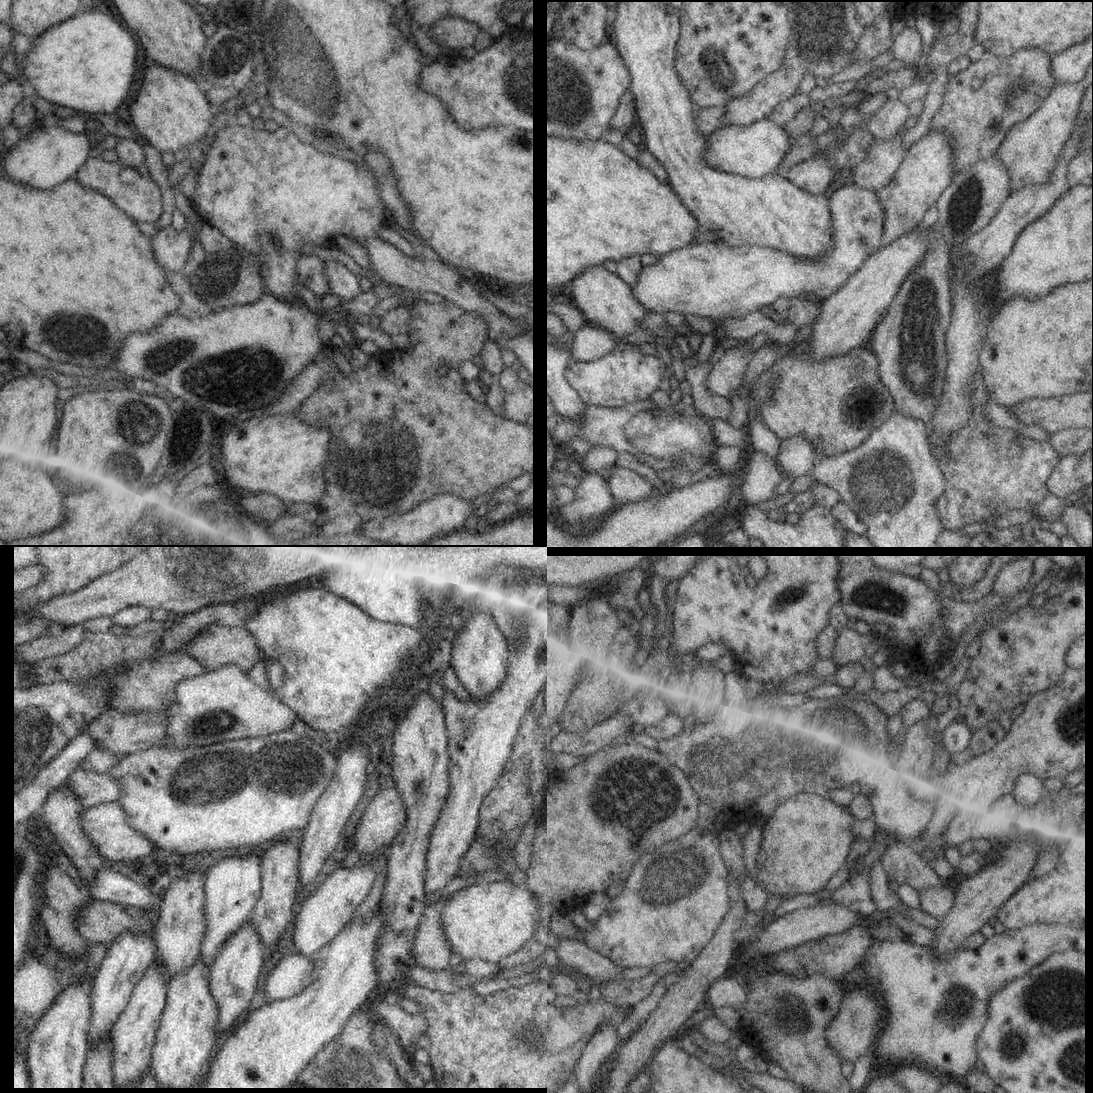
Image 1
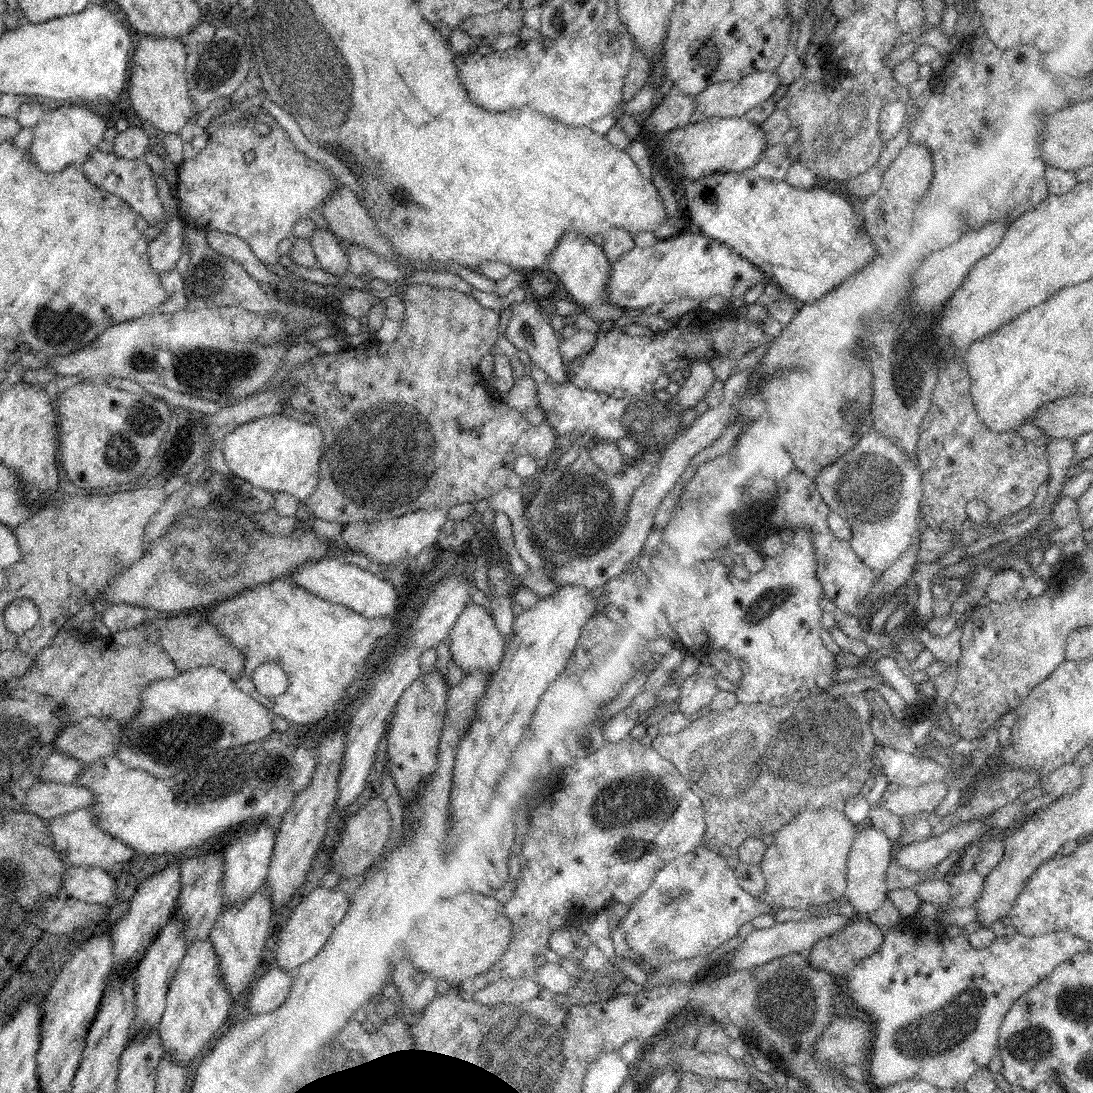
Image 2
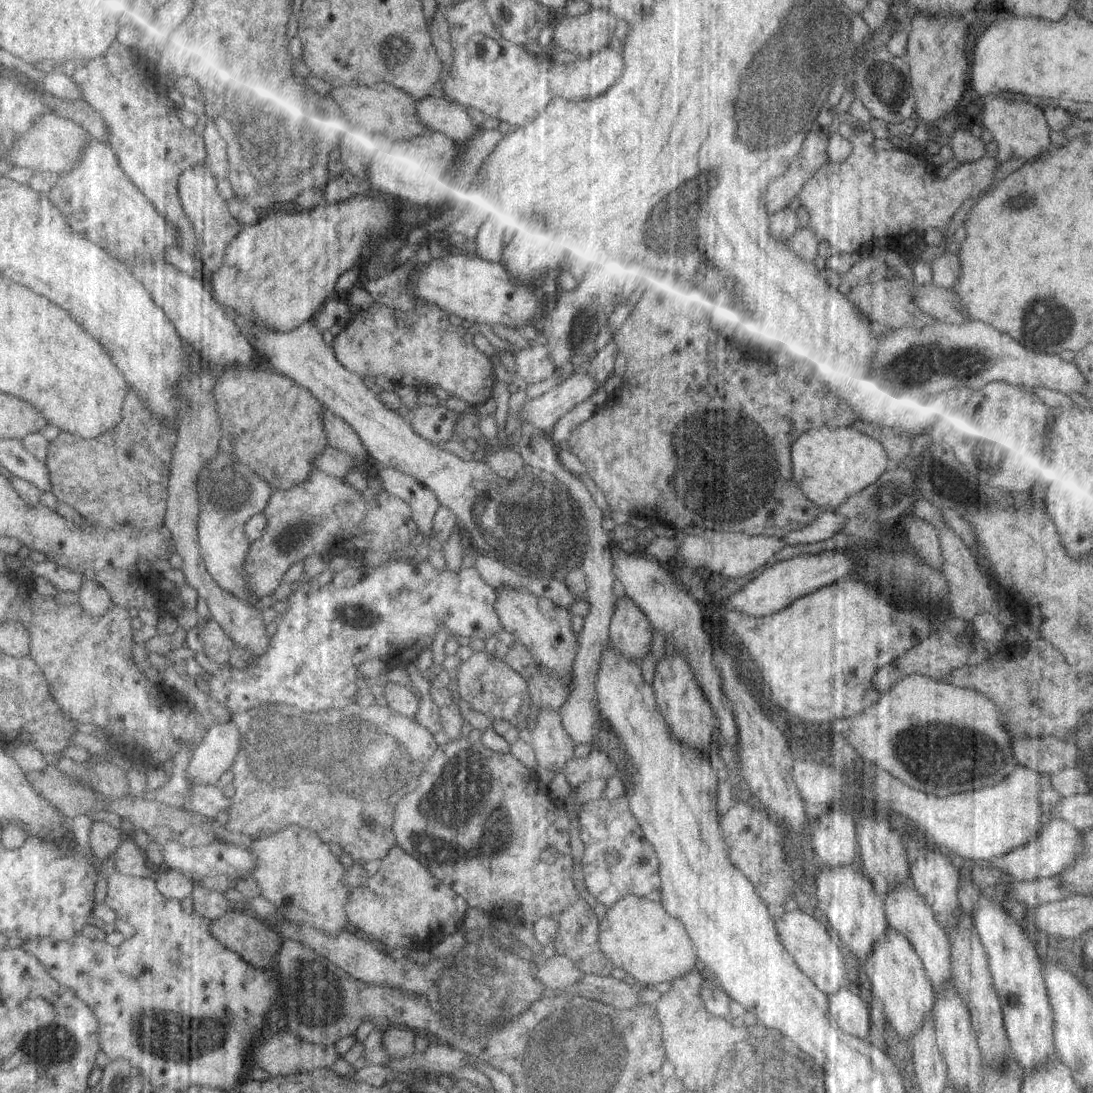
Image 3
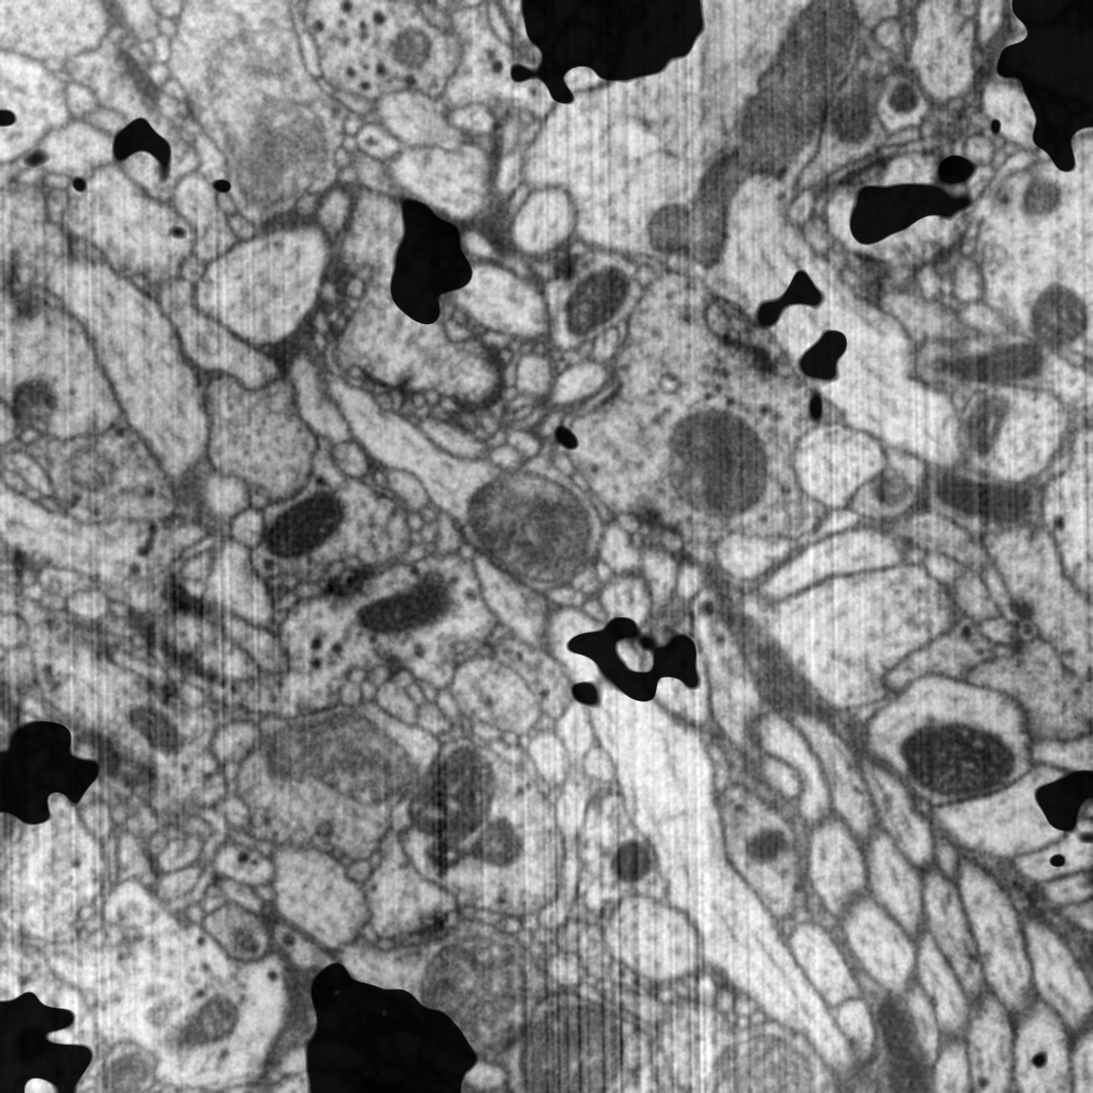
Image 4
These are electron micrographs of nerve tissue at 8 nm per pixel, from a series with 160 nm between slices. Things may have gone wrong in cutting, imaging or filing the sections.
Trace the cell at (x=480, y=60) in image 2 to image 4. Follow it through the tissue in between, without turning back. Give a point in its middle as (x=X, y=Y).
(x=486, y=74)

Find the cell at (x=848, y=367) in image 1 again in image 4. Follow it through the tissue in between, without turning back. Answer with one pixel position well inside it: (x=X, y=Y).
(x=256, y=435)

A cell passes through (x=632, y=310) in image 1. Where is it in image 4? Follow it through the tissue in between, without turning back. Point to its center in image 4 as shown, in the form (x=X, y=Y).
(x=547, y=219)

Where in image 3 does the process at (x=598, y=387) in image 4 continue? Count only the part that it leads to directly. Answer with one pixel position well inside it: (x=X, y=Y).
(x=541, y=413)

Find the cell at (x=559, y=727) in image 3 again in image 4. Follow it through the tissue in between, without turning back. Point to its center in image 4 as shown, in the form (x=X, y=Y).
(x=547, y=750)

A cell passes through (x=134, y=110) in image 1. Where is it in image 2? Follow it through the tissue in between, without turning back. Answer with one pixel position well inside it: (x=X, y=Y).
(x=158, y=81)

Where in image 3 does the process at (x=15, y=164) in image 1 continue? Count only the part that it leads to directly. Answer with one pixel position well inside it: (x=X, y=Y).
(x=1021, y=129)

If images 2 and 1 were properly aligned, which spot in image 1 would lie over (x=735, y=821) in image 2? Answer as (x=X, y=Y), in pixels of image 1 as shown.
(x=722, y=821)

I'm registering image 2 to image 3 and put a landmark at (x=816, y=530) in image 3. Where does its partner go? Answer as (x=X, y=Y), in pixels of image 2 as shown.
(x=287, y=521)

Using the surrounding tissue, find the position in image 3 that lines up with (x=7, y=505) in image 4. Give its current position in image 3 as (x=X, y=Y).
(x=13, y=508)

